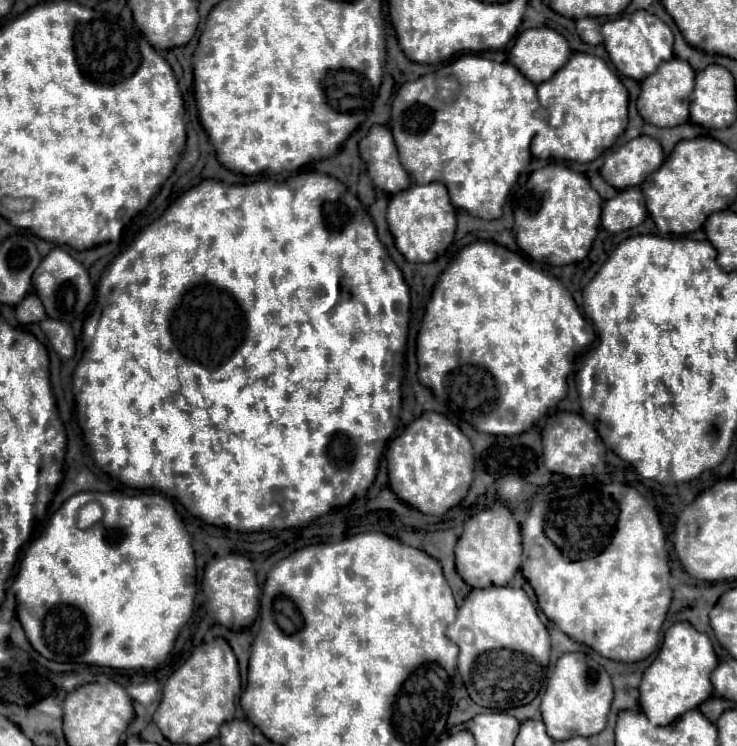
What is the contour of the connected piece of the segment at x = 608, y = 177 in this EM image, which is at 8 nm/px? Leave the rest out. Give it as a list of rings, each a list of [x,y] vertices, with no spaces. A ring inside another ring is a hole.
[[[639,136],[623,146],[619,146],[611,156],[607,156],[601,176],[607,184],[617,190],[639,186],[649,172],[663,164],[665,156],[661,144],[651,136]]]

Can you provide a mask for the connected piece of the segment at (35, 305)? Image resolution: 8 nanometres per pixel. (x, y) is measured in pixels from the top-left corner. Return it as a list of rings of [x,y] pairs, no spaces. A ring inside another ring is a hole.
[[[29,294],[21,304],[15,306],[15,310],[17,310],[17,320],[21,324],[37,324],[45,318],[43,304],[35,294]]]

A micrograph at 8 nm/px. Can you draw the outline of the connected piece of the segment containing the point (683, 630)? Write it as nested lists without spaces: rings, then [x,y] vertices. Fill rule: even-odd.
[[[689,622],[673,624],[665,632],[663,646],[661,646],[657,658],[653,660],[653,664],[643,672],[643,680],[639,684],[639,706],[641,706],[643,714],[649,718],[649,722],[655,726],[667,726],[673,720],[677,720],[679,716],[683,716],[687,710],[693,710],[701,702],[705,702],[713,694],[713,686],[711,686],[709,676],[715,666],[717,666],[717,656],[715,656],[715,650],[713,650],[709,636],[703,632],[697,632]]]

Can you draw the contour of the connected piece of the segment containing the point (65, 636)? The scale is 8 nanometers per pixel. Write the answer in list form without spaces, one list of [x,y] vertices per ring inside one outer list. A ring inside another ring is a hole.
[[[79,492],[63,502],[63,506],[51,516],[43,534],[29,544],[11,590],[19,602],[17,618],[27,640],[47,660],[123,670],[151,670],[165,662],[179,630],[189,620],[193,612],[195,582],[191,538],[185,522],[167,496]],[[93,500],[103,506],[105,514],[91,528],[79,530],[75,522],[77,510]]]

